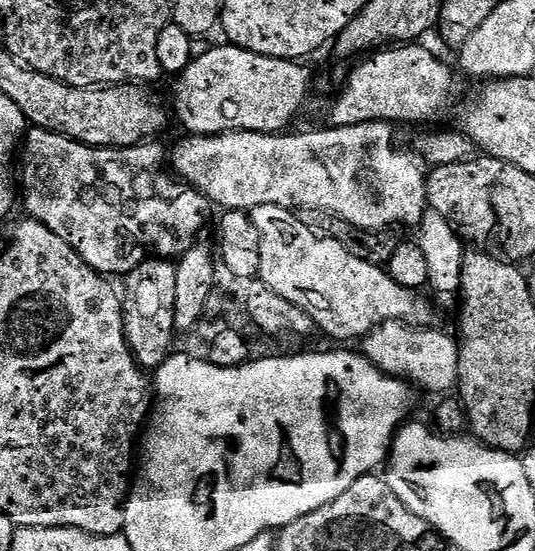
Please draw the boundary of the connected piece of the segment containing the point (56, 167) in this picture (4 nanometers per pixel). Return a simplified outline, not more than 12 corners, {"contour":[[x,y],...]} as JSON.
{"contour":[[31,126],[21,202],[98,274],[178,260],[213,203],[159,140]]}

